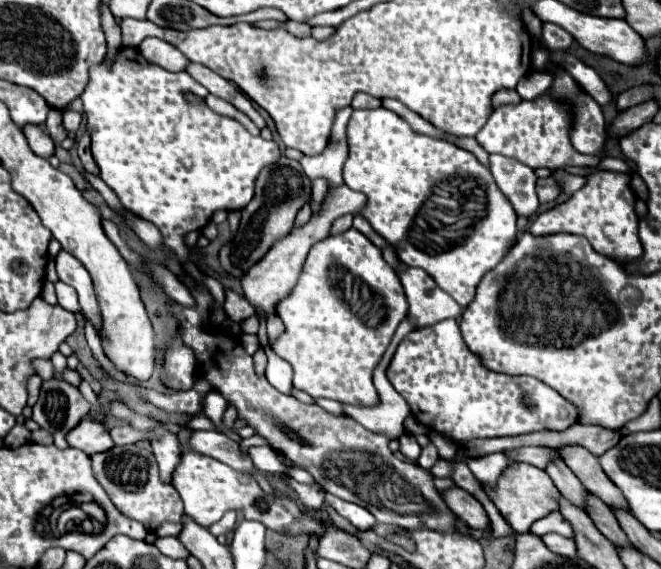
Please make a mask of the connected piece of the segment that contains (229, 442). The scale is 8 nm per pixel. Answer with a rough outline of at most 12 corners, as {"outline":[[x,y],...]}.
{"outline":[[194,431],[190,447],[242,473],[256,469],[250,455],[220,431]]}

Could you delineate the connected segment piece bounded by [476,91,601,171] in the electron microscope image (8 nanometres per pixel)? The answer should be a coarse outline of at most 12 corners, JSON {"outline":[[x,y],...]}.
{"outline":[[550,91],[500,105],[478,131],[488,151],[550,171],[596,167],[578,153],[574,107]]}

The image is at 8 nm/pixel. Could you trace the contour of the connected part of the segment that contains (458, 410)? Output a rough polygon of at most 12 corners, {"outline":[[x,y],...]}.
{"outline":[[456,319],[412,331],[386,375],[456,445],[580,419],[534,377],[488,369]]}

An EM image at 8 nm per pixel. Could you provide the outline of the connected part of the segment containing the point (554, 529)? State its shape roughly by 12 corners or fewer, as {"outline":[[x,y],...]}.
{"outline":[[560,511],[532,523],[530,531],[538,537],[558,533],[574,539],[570,521]]}

